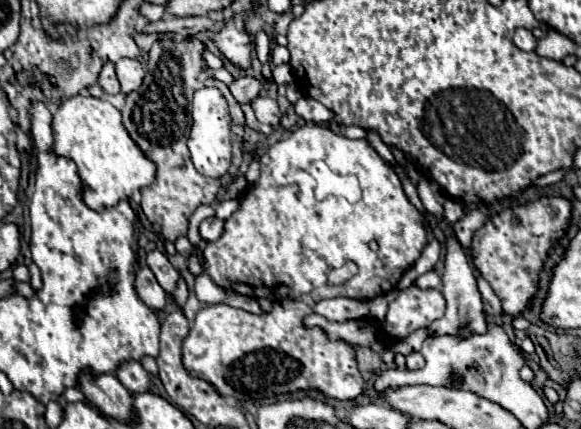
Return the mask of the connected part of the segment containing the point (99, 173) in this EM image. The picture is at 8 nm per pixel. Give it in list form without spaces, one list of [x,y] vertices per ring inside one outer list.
[[[75,95],[69,99],[63,99],[59,109],[53,115],[53,151],[59,157],[67,157],[73,159],[77,169],[79,169],[79,177],[83,181],[83,185],[91,191],[85,191],[85,205],[89,205],[95,211],[103,211],[107,207],[117,205],[121,199],[131,197],[131,193],[135,189],[141,189],[145,185],[151,185],[155,179],[155,165],[153,161],[149,161],[141,149],[133,143],[133,139],[129,137],[127,129],[121,123],[121,113],[105,99],[95,99],[91,95],[83,97],[83,95]]]

